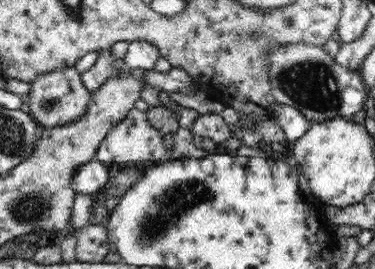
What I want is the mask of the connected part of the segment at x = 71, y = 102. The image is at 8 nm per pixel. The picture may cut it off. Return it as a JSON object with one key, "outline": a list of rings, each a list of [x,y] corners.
{"outline":[[[61,68],[45,75],[42,75],[32,82],[30,103],[25,103],[25,107],[31,116],[38,123],[39,128],[54,128],[79,121],[87,111],[91,94],[81,76],[72,68]]]}

